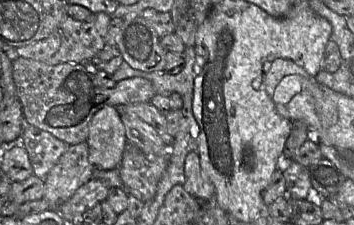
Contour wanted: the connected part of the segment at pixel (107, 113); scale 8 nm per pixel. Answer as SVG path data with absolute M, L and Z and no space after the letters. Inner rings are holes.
M107 105L95 113L89 123L86 143L89 161L95 168L111 170L120 165L127 138L116 107Z

